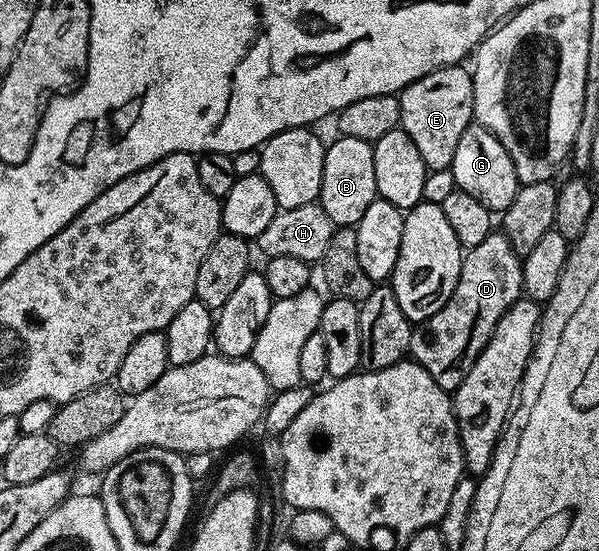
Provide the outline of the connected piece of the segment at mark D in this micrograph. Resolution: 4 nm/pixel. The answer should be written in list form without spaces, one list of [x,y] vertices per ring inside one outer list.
[[[503,232],[489,234],[483,244],[475,244],[475,248],[464,251],[461,275],[447,304],[426,322],[413,326],[409,354],[439,388],[450,392],[459,388],[467,372],[471,372],[471,364],[475,364],[487,340],[491,340],[491,332],[495,332],[495,324],[499,324],[503,312],[522,297],[521,264],[522,259],[513,251]]]

